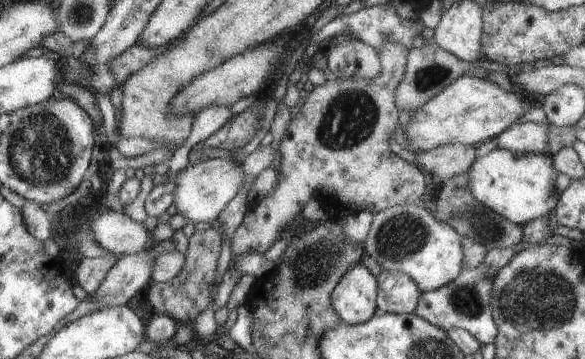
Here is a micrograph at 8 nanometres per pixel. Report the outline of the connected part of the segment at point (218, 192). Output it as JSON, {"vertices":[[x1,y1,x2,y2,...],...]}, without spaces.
{"vertices":[[225,155,220,158,205,159,192,165,184,164,178,167,175,174,175,194,173,206,185,220,191,224,197,222,211,222,219,216,219,212,241,190,243,182,243,168,236,161,230,160]]}

